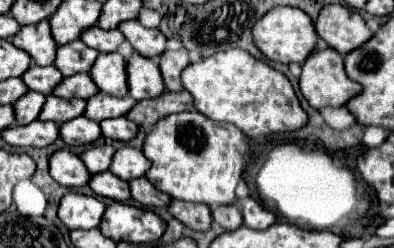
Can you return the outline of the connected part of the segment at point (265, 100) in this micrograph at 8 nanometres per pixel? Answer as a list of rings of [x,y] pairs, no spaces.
[[[228,49],[220,51],[218,55],[212,55],[208,59],[202,59],[202,63],[192,63],[182,73],[182,83],[194,97],[194,107],[214,121],[226,121],[236,127],[240,127],[250,139],[258,135],[272,135],[272,133],[292,133],[302,129],[308,123],[308,115],[298,103],[298,97],[286,79],[284,73],[272,69],[268,63],[252,57],[248,51],[242,49]]]

